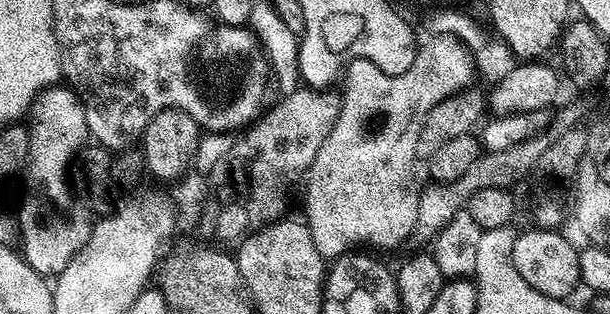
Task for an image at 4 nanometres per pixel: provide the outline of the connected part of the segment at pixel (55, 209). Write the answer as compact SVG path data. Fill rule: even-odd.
M52 86L36 93L29 107L29 120L30 116L31 124L26 125L29 136L25 165L27 189L23 192L23 205L17 209L23 235L21 255L33 270L45 278L54 278L69 266L91 233L92 217L87 217L67 181L67 171L84 151L89 133L83 103L67 86Z

